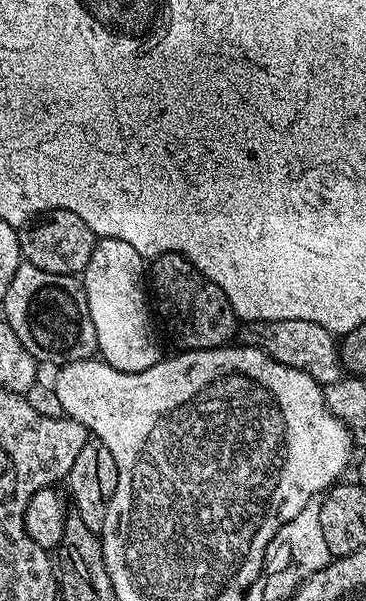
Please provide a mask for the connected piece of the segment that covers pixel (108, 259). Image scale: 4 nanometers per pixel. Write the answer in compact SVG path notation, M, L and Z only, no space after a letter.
M100 238L91 251L83 284L91 323L95 323L100 360L124 373L147 371L147 367L159 360L159 353L157 341L153 338L153 325L149 322L151 305L147 300L146 258L141 257L131 243L123 243L123 239Z

